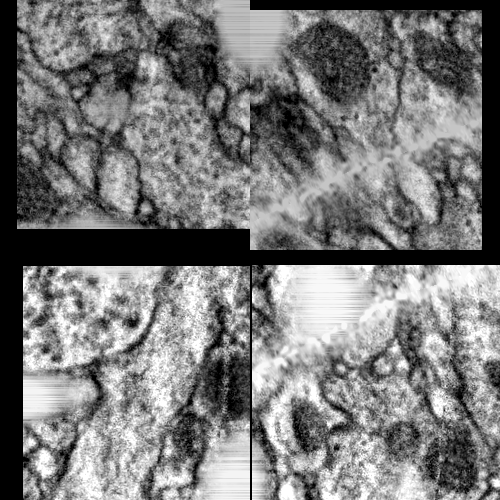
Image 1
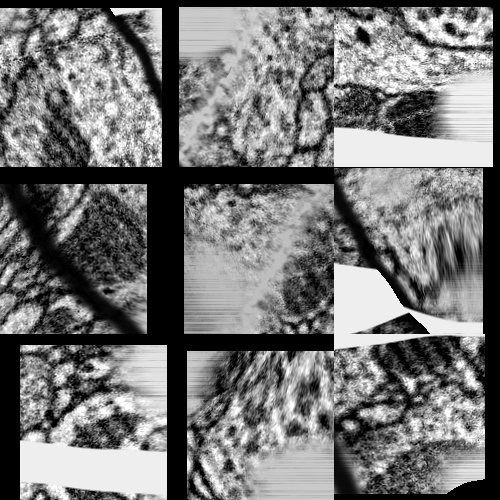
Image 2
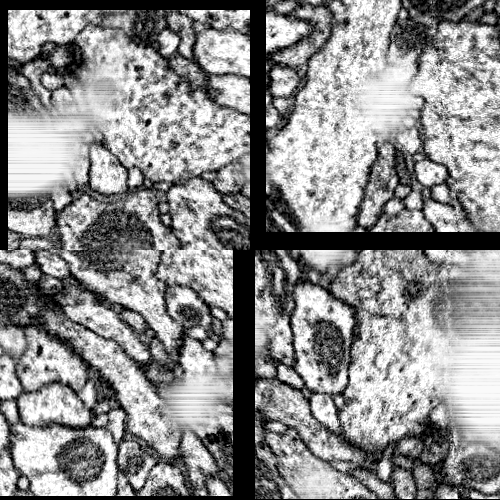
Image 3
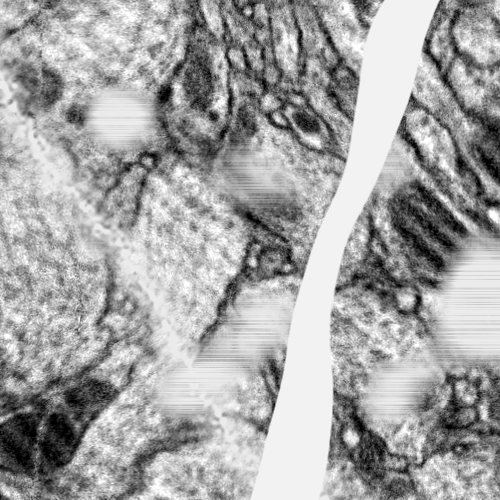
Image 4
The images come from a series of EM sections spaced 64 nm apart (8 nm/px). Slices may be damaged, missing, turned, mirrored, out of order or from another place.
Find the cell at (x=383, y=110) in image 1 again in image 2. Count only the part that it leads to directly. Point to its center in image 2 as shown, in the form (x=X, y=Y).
(x=110, y=245)

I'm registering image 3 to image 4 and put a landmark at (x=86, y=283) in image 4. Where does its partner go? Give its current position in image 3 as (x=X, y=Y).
(x=440, y=127)

